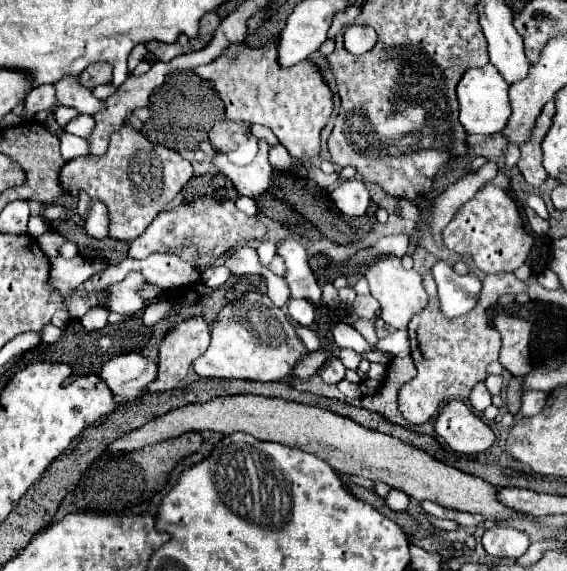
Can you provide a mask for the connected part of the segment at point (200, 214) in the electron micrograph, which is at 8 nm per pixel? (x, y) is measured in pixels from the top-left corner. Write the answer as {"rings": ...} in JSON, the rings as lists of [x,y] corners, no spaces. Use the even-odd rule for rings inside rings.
{"rings":[[[203,197],[191,205],[177,205],[173,211],[159,213],[147,227],[147,231],[129,243],[127,255],[143,259],[155,251],[173,253],[189,261],[191,265],[203,269],[207,265],[213,265],[217,257],[229,251],[231,247],[237,247],[239,241],[263,239],[263,237],[265,237],[265,227],[255,217],[251,219],[245,213],[241,213],[233,201],[219,203],[213,197]]]}

